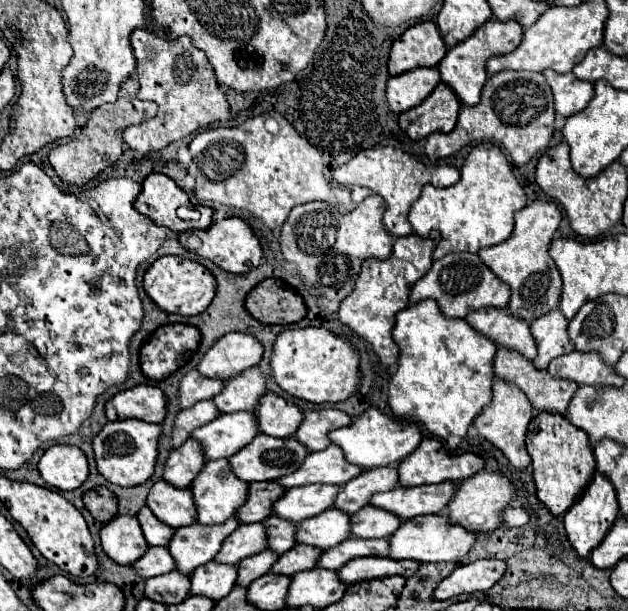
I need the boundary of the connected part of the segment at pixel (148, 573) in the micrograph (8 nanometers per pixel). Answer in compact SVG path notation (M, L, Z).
M150 547L142 559L138 559L134 565L134 571L142 577L154 577L174 571L174 561L170 557L170 551L166 547Z

